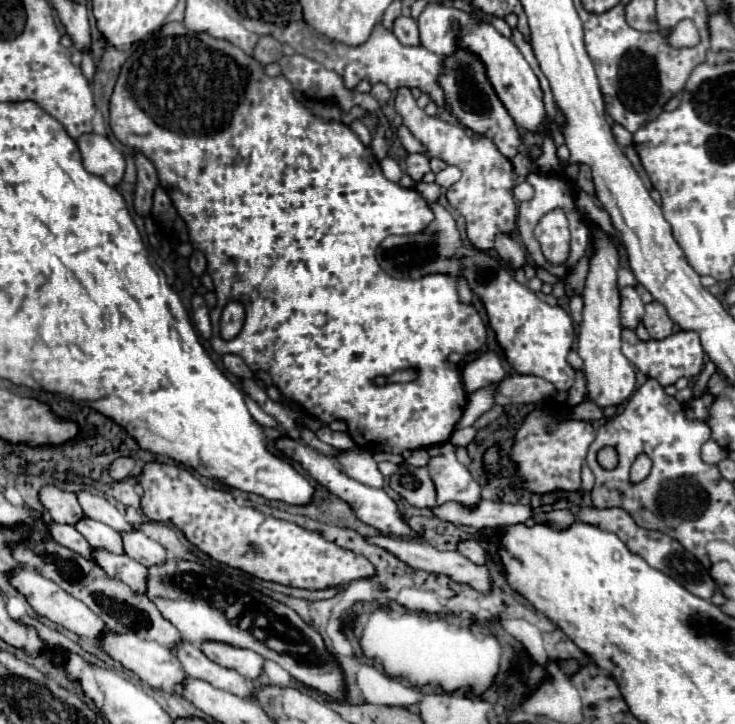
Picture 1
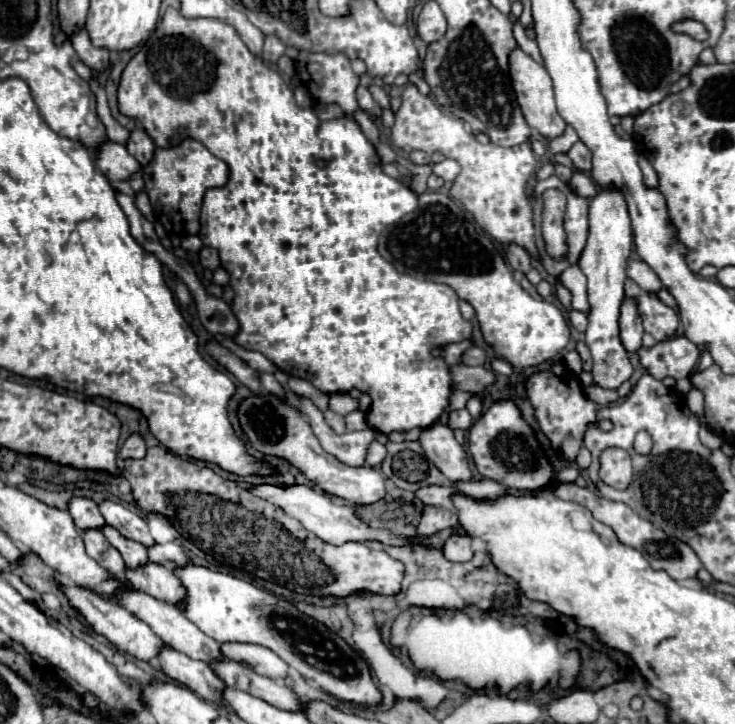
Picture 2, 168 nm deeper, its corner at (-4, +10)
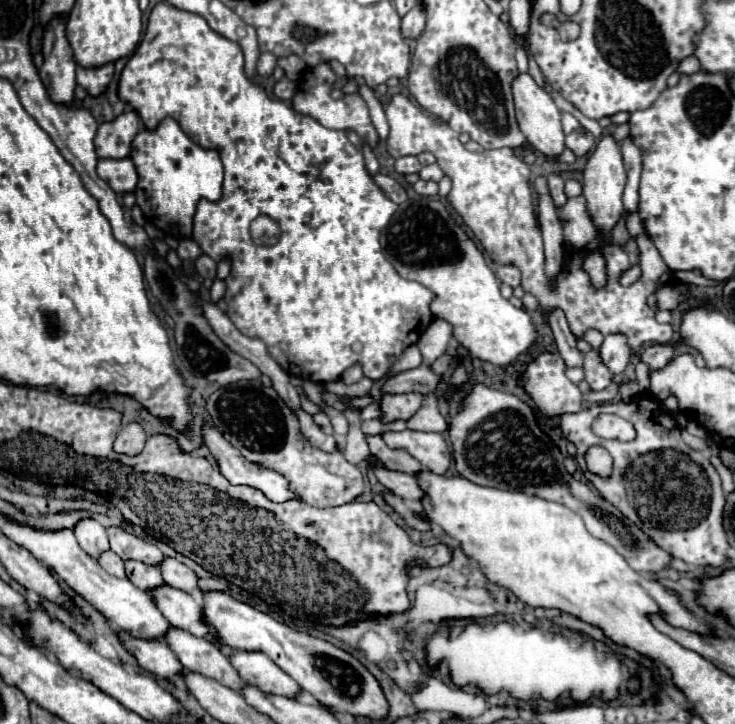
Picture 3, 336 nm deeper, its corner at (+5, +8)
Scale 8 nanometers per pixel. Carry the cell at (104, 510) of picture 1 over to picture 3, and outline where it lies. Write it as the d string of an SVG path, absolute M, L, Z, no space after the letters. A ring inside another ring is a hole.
M121 526L107 528L107 534L109 534L111 550L123 560L139 560L139 562L145 562L151 566L159 566L165 558L155 544L129 534Z

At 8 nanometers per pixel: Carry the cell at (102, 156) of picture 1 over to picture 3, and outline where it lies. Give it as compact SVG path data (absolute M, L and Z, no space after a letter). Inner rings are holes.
M129 158L121 160L99 160L97 174L101 180L105 180L115 194L127 194L135 192L137 186L137 170L135 164Z

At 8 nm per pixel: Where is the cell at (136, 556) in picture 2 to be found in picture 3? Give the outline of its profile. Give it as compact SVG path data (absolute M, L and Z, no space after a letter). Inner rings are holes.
M127 560L125 570L127 570L127 578L137 588L141 588L145 592L151 592L159 586L165 586L165 580L163 580L159 568L155 568L155 566L147 566L147 564L141 564L141 562L135 562L135 560Z

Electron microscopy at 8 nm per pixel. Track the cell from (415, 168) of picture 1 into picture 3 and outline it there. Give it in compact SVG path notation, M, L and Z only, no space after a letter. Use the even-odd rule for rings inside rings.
M403 156L403 158L397 158L395 160L395 170L399 172L399 174L417 174L419 170L421 170L421 164L419 164L419 160L415 158L415 156Z

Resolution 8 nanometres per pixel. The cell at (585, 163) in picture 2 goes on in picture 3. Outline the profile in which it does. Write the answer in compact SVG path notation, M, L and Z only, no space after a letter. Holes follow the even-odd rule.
M577 128L577 130L573 130L571 134L567 134L565 144L567 144L567 148L571 148L577 156L585 156L585 154L589 154L591 148L595 146L595 136L593 136L589 130L585 130L585 128Z

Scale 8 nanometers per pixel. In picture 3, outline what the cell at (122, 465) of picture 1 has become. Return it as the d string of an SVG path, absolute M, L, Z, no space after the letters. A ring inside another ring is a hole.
M131 422L131 424L121 428L121 432L119 432L117 440L115 440L115 450L123 452L123 454L129 454L129 456L135 456L135 454L139 454L143 450L145 442L147 442L147 434L141 428L141 424Z

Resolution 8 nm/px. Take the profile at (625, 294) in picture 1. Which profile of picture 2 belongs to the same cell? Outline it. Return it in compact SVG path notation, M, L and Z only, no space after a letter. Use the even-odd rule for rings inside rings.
M626 298L620 310L620 338L622 344L626 346L628 352L638 350L638 346L642 346L642 318L638 314L638 306L634 298Z

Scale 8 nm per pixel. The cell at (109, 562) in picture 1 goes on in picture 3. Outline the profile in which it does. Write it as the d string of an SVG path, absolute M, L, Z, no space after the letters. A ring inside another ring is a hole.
M161 586L161 588L153 590L151 596L155 598L157 608L171 622L171 626L187 630L187 632L191 632L197 638L209 640L225 656L233 654L231 646L225 646L225 644L221 644L217 640L217 630L205 620L203 606L201 606L201 602L197 602L195 596L191 596L187 592L181 592L177 588L171 588L171 586Z

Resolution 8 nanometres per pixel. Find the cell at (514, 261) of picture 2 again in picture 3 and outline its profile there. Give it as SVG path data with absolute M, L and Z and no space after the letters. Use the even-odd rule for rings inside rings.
M507 264L507 266L497 266L495 274L497 274L497 278L499 278L503 284L509 284L511 288L517 288L519 282L521 282L521 272L519 272L515 266L511 266L511 264Z

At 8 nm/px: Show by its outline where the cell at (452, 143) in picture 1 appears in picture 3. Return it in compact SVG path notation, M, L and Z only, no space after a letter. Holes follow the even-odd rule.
M395 94L385 110L389 122L389 138L387 150L393 158L401 156L417 156L419 152L431 152L437 158L439 168L445 176L451 178L453 188L447 194L447 202L455 208L455 212L463 218L463 222L471 228L475 238L481 242L485 252L491 256L495 264L513 264L521 270L521 286L525 292L531 292L543 310L545 316L555 308L565 312L571 332L575 338L583 338L583 334L591 328L599 330L601 334L623 334L631 348L631 354L637 354L643 344L657 342L665 344L673 336L671 324L659 324L655 320L655 312L647 306L647 290L657 288L659 278L663 274L671 274L669 266L659 256L651 238L641 232L635 240L641 252L641 278L633 282L629 288L619 284L621 274L629 268L627 254L621 246L609 244L603 246L601 254L605 256L607 268L607 284L595 288L589 280L589 274L583 270L583 258L587 256L585 250L567 250L563 268L557 278L549 278L545 274L545 254L543 254L543 238L541 228L535 216L535 206L531 198L531 170L527 164L513 154L511 148L501 150L485 150L485 152L467 152L459 142L457 132L453 132L447 124L437 126L433 116L421 110L411 98L403 94ZM637 286L637 288L633 288ZM643 290L643 292L639 292Z

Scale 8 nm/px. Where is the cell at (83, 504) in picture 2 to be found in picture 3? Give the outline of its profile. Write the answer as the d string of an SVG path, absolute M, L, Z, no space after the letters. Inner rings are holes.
M93 518L89 520L81 520L77 526L75 526L75 538L79 542L79 546L93 558L97 560L103 552L109 550L109 538L107 538L107 532L105 528L95 522Z

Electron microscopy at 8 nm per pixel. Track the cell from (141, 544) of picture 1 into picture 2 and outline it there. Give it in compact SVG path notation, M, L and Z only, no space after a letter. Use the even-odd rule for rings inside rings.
M168 542L168 544L154 544L150 548L146 548L148 552L148 560L162 564L166 568L174 568L174 566L184 566L188 562L186 554L182 552L182 548L176 542Z

